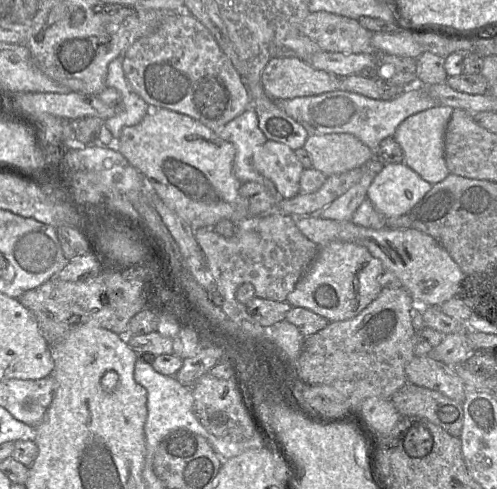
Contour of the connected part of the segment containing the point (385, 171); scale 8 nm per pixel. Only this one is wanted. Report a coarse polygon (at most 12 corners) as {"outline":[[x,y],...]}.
{"outline":[[404,162],[376,173],[367,199],[408,214],[431,187]]}

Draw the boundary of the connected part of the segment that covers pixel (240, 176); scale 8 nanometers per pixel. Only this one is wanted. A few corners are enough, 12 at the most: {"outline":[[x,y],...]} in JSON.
{"outline":[[244,113],[213,131],[235,146],[233,173],[280,197],[252,167],[255,149],[268,141],[257,114]]}

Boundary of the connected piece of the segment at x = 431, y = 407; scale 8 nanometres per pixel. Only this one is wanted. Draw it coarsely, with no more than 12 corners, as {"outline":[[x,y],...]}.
{"outline":[[412,383],[391,401],[401,416],[425,418],[453,437],[463,402]]}

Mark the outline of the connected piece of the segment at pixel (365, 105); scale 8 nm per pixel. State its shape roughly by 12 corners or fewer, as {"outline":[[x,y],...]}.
{"outline":[[419,81],[390,100],[346,90],[275,101],[309,136],[350,133],[376,157],[437,105]]}

